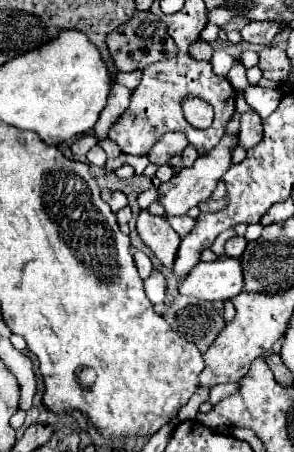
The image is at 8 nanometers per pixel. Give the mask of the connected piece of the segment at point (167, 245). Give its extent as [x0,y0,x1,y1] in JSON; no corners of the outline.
[136,210,180,268]

